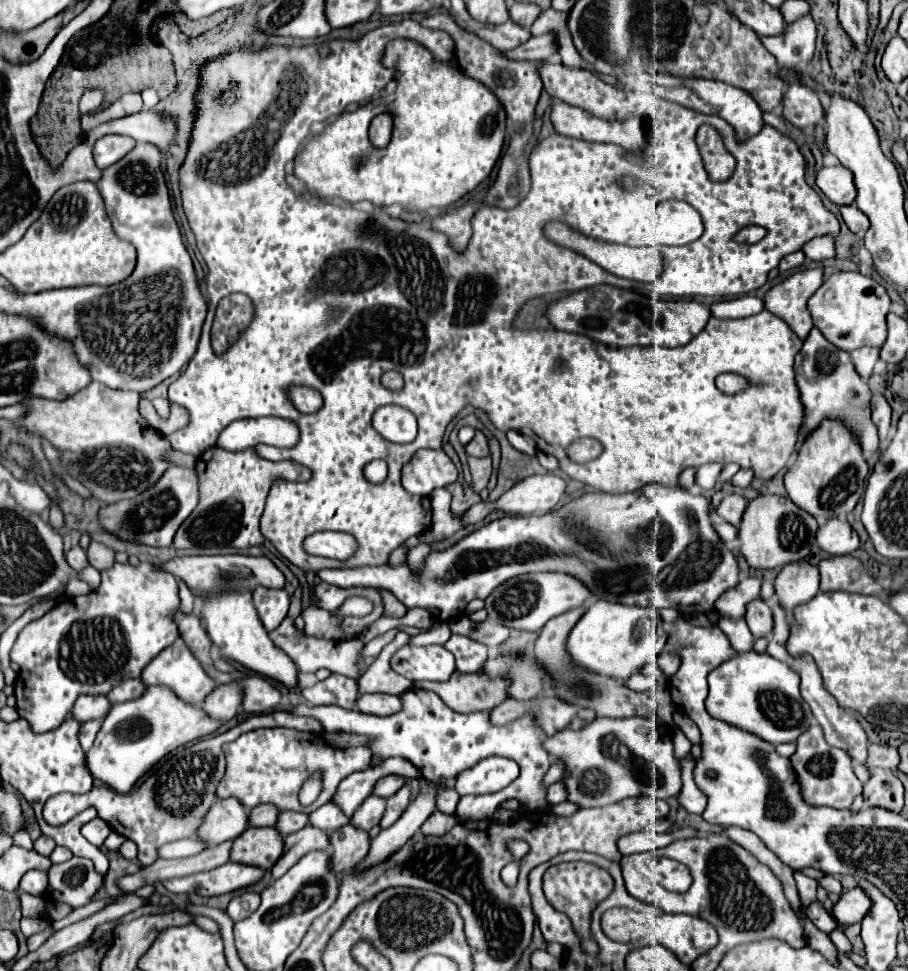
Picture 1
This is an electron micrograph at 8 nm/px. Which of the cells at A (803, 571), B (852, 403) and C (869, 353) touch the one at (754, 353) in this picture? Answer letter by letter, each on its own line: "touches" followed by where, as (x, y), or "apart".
A: apart
B: touches (798, 391)
C: apart

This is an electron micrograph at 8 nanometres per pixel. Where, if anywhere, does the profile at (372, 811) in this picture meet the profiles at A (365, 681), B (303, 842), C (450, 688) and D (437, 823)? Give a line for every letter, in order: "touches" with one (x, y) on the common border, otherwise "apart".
A: apart
B: apart
C: apart
D: apart

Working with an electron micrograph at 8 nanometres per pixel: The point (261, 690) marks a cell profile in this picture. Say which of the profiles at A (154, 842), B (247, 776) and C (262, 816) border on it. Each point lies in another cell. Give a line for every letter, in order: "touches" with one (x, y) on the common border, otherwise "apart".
A: touches (260, 713)
B: apart
C: apart

